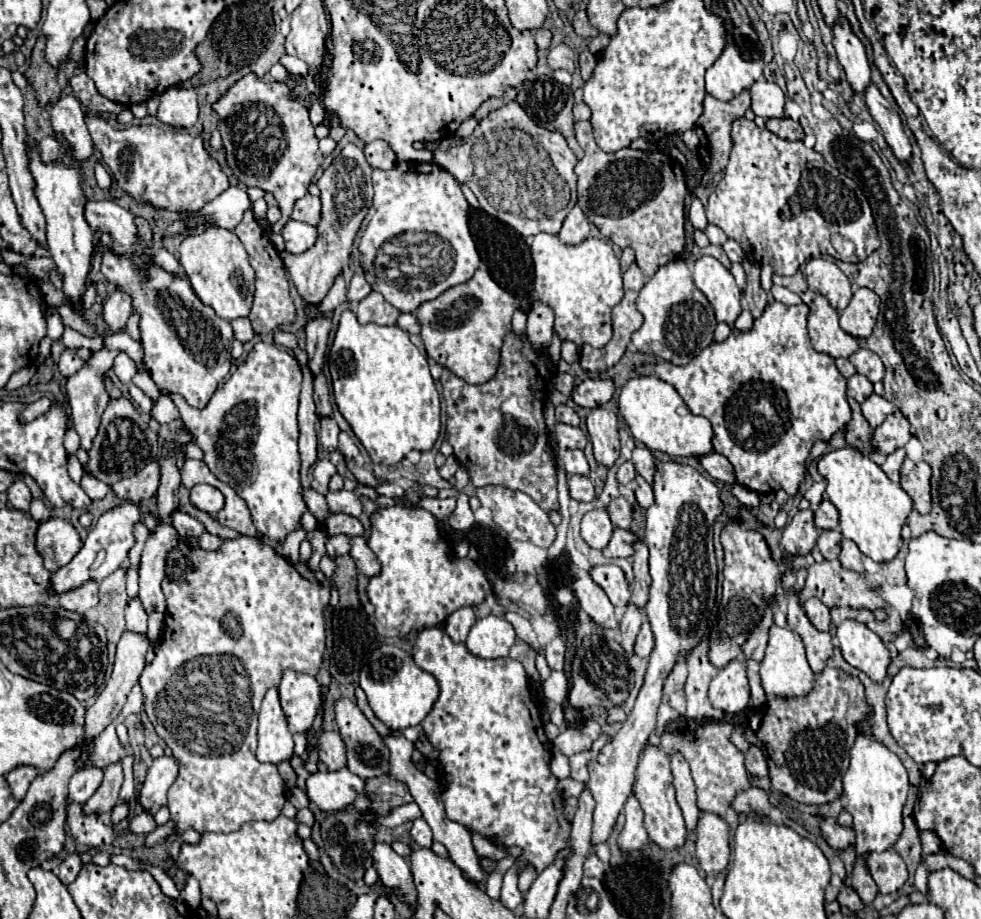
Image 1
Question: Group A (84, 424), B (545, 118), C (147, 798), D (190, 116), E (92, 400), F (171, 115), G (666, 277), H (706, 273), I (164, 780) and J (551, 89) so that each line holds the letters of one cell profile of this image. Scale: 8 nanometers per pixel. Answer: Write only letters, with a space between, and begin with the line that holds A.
A E
B J
C I
D F
G
H

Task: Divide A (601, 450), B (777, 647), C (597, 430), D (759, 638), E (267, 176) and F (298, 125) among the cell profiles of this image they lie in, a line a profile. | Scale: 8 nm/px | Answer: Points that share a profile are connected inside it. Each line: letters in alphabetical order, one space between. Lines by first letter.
A C
B
D
E F

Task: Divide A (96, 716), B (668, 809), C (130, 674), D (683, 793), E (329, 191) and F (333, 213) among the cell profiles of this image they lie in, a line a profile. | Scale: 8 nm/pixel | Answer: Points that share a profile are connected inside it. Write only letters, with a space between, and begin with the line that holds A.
A C
B
D
E F

